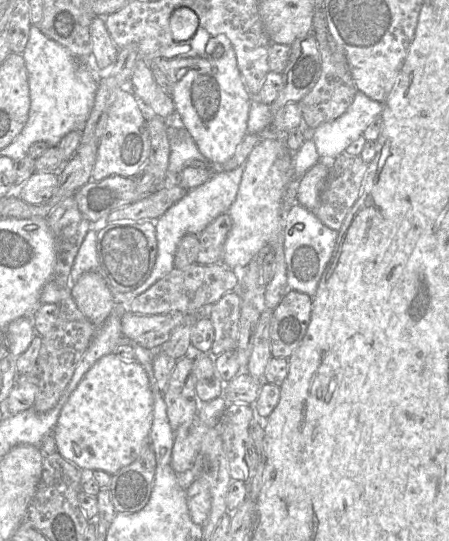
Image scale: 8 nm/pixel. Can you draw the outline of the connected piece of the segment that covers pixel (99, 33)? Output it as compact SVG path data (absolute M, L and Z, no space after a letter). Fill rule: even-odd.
M94 17L90 26L90 34L93 48L91 56L77 59L88 61L88 66L92 73L97 75L98 82L98 72L115 64L119 48L111 39L104 18L102 17Z

